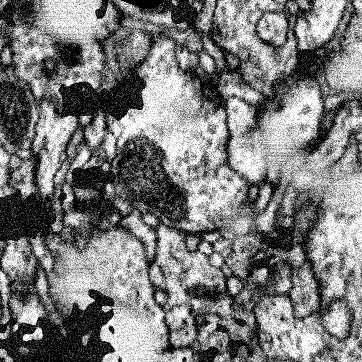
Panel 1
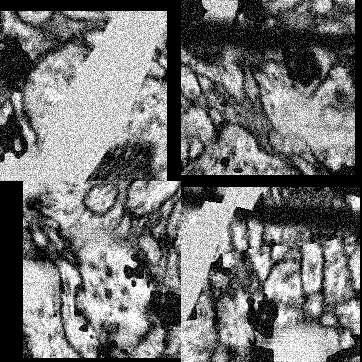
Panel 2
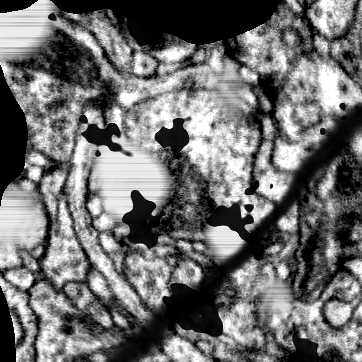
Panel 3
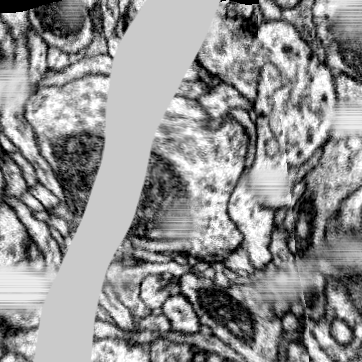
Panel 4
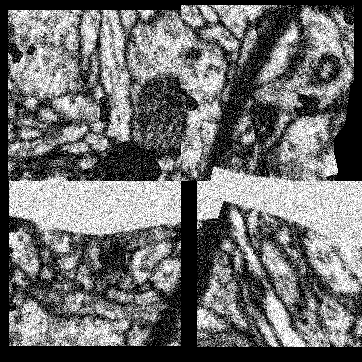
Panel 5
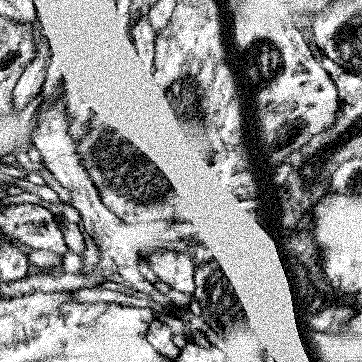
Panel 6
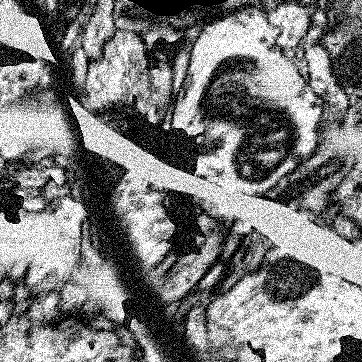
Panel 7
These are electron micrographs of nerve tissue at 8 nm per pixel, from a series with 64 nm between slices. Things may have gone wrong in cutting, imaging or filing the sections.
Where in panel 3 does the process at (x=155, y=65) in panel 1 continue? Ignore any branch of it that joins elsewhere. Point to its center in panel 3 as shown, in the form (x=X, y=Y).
(x=191, y=151)

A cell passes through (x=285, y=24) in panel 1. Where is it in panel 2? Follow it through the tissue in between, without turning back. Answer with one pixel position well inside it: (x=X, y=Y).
(x=100, y=198)

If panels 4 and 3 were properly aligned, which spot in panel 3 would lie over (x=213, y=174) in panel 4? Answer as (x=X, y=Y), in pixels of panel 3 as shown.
(x=226, y=156)

